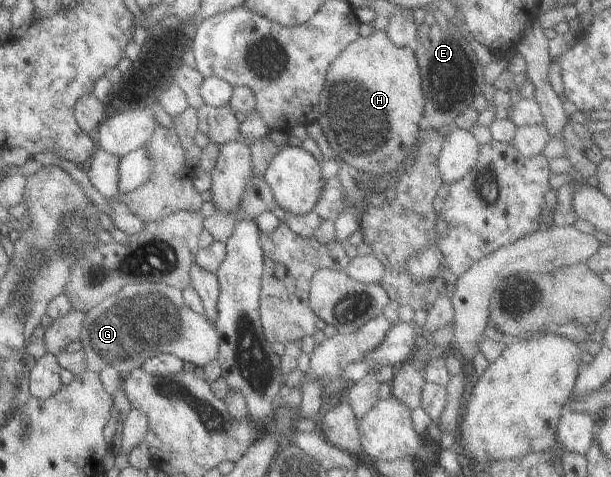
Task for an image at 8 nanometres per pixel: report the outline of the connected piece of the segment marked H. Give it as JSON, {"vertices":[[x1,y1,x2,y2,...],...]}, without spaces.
{"vertices":[[372,30,366,37,359,36,355,41,352,41,341,51,341,53,329,64,325,74,325,83,323,84,323,89,321,90,318,106,320,109,320,114,316,117,316,121,325,136,329,147,337,153,337,147,345,149,341,151,339,155,343,155,341,159,343,160,343,166,346,169,359,170,360,172,365,172,371,175,381,176,382,174,389,174,393,172,398,166,403,162,403,159,409,154,412,149,414,141,419,135,419,127,417,127,417,122,421,119,424,110,424,99,421,91,421,75,418,69,416,57,411,46,397,47,393,45,384,30]]}

